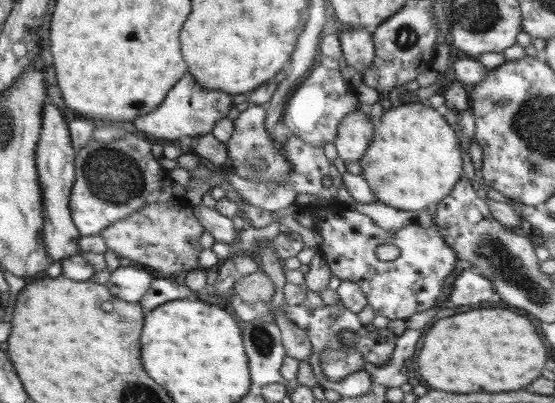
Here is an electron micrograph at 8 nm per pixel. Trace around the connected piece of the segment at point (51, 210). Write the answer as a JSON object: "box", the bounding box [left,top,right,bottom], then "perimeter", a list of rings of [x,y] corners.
{"box":[35,101,81,262],"perimeter":[[[48,101],[43,105],[41,111],[43,126],[41,127],[40,138],[35,147],[35,162],[39,178],[43,200],[43,244],[47,250],[47,256],[54,262],[61,262],[69,256],[81,254],[79,248],[80,232],[75,226],[71,209],[69,208],[69,195],[75,182],[75,154],[72,146],[68,120],[59,111],[56,105]]]}

